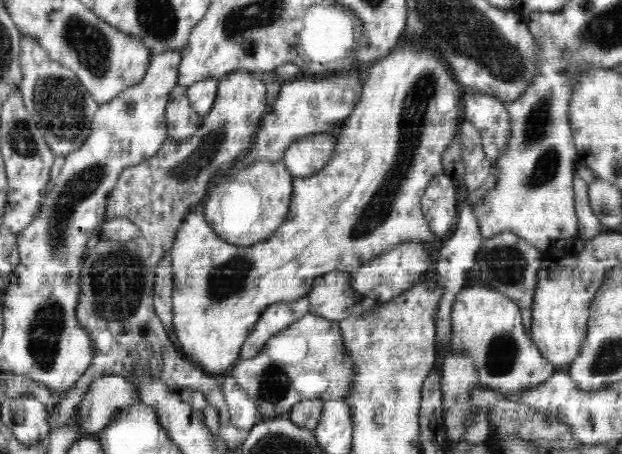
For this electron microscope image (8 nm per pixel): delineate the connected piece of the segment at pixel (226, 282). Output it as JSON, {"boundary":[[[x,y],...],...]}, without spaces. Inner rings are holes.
{"boundary":[[[402,36],[402,41],[392,48],[389,54],[378,59],[371,65],[369,74],[363,82],[358,105],[356,105],[353,112],[345,119],[340,129],[336,132],[336,149],[334,149],[334,155],[330,157],[330,163],[322,171],[318,171],[313,176],[293,177],[292,186],[294,186],[294,192],[288,215],[272,237],[269,237],[266,241],[249,246],[230,244],[218,237],[214,233],[212,226],[206,222],[206,218],[204,217],[205,209],[203,209],[202,203],[192,207],[178,228],[177,236],[175,237],[170,253],[174,273],[172,337],[185,357],[188,357],[194,365],[204,369],[207,373],[222,377],[224,372],[228,368],[231,369],[241,358],[240,351],[244,341],[252,333],[254,325],[258,323],[258,319],[262,315],[262,311],[270,305],[282,301],[294,301],[300,297],[304,297],[307,293],[310,293],[310,289],[313,288],[314,282],[318,277],[325,276],[326,273],[336,270],[342,270],[351,274],[360,269],[362,265],[374,261],[373,259],[377,255],[393,248],[395,245],[418,240],[424,242],[433,241],[435,235],[425,220],[421,209],[421,199],[426,186],[432,181],[434,175],[443,173],[442,157],[444,156],[444,152],[446,152],[446,149],[449,149],[449,146],[460,133],[460,125],[464,115],[464,110],[462,110],[463,91],[462,85],[455,79],[453,72],[448,68],[448,64],[442,61],[436,50],[432,50],[432,48],[422,46],[422,44],[416,42],[408,42]]]}

